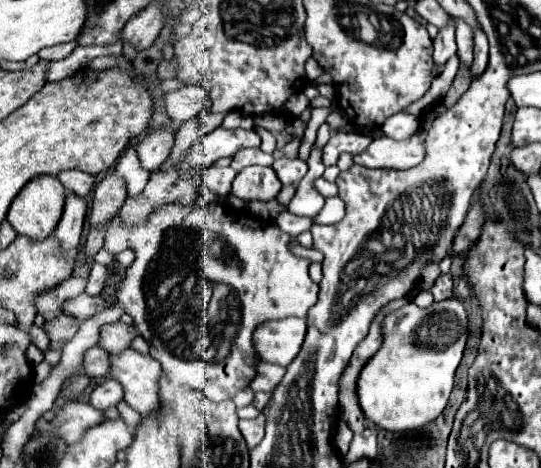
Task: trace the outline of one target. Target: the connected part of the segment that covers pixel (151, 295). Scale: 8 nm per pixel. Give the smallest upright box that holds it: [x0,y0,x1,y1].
[104,203,318,417]

